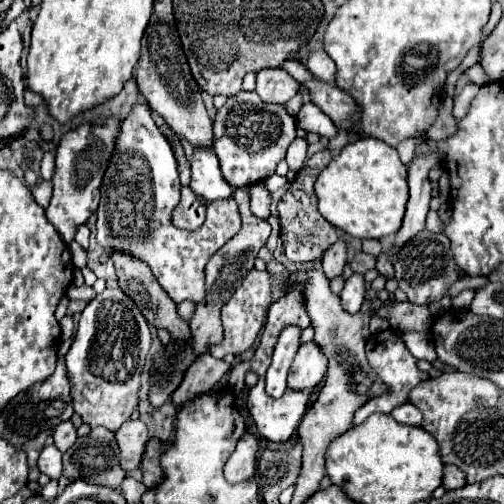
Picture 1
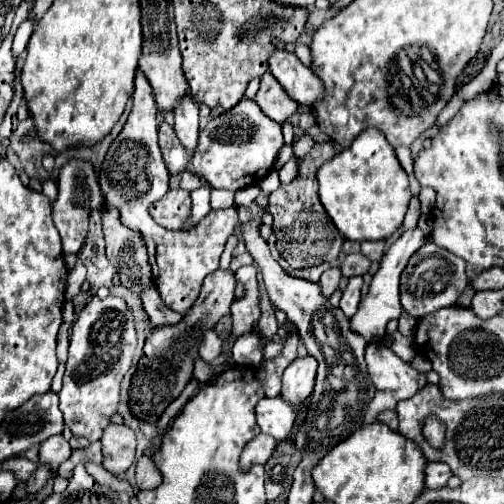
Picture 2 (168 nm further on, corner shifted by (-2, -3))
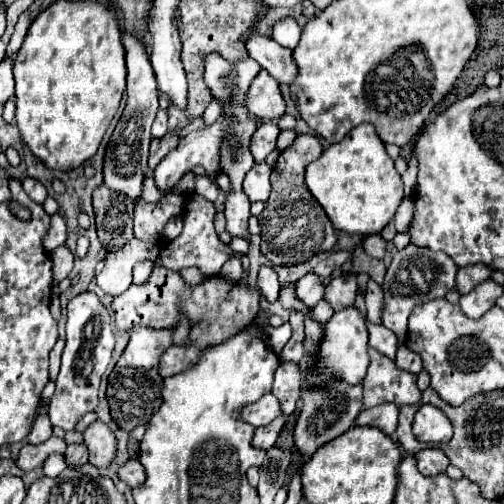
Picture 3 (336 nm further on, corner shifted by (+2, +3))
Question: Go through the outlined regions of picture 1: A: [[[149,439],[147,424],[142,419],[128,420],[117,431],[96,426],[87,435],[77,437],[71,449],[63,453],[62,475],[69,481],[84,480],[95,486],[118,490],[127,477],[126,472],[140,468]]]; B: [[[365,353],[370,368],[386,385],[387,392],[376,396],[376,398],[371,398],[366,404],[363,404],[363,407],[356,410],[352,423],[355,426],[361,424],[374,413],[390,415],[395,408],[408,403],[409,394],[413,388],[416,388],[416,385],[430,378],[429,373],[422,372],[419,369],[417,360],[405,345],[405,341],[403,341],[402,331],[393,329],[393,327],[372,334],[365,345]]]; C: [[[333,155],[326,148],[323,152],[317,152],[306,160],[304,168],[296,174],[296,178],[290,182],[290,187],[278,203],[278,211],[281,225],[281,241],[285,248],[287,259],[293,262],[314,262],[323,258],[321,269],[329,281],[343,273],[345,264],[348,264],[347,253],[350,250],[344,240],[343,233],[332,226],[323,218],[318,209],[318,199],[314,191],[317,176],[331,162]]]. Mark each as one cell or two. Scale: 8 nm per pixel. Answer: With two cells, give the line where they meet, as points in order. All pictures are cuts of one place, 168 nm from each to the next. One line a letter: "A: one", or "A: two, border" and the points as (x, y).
A: two, border (116, 431), (115, 443), (118, 446), (119, 463), (126, 471)
B: one
C: two, border (341, 232), (337, 239), (322, 254), (322, 257)

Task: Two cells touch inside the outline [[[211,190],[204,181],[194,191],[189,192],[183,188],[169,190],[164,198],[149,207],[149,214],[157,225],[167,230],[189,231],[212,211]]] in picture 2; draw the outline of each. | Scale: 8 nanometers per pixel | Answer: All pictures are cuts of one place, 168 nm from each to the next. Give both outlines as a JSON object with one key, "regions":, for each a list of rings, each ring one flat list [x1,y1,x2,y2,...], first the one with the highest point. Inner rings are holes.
{"regions":[[[203,181,202,186,190,191,191,213,182,226,183,231,194,229,199,224,199,221,204,219,205,215,209,214,209,211,212,211,212,207,210,207,211,190,212,188,208,187,207,182]],[[183,188,169,190,164,198,149,207,149,214,157,225,167,230,182,230,191,213,190,192]]]}

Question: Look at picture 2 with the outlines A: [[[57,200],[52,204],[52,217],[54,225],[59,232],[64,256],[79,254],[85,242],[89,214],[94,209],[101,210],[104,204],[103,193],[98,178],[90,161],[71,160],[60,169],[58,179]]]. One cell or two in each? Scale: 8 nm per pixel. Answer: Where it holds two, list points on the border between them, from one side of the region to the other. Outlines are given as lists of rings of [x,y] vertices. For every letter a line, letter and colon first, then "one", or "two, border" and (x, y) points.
A: one

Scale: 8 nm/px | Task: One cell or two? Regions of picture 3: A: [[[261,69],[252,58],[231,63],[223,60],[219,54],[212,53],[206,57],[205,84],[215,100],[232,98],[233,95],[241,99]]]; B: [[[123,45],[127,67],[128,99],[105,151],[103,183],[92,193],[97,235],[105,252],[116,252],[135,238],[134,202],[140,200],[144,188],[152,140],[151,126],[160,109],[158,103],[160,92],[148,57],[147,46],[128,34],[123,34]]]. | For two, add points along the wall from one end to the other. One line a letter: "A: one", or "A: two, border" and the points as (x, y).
A: one
B: two, border (102, 183), (105, 187), (121, 193), (133, 202)

